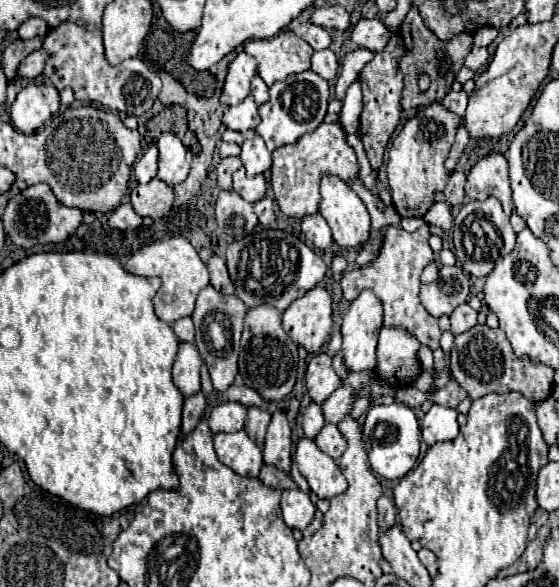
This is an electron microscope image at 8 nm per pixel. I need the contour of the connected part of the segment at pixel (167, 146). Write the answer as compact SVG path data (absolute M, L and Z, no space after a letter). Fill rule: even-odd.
M166 132L158 138L158 150L160 150L158 178L164 180L168 186L184 182L188 176L188 162L182 140L176 134Z

